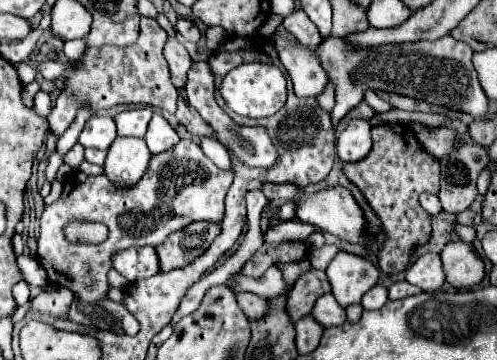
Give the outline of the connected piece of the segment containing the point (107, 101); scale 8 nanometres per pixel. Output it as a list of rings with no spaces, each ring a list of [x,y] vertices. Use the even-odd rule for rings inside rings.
[[[142,16],[140,38],[136,44],[126,48],[116,48],[116,46],[88,48],[82,54],[82,58],[74,62],[70,76],[64,80],[64,88],[56,98],[56,104],[48,116],[50,132],[60,138],[66,132],[66,128],[74,122],[80,106],[90,106],[92,112],[96,112],[96,110],[112,108],[116,104],[146,104],[152,108],[174,112],[178,90],[170,80],[168,62],[162,54],[166,38],[168,34],[158,26],[154,18]],[[138,100],[144,100],[144,102],[138,102]]]

